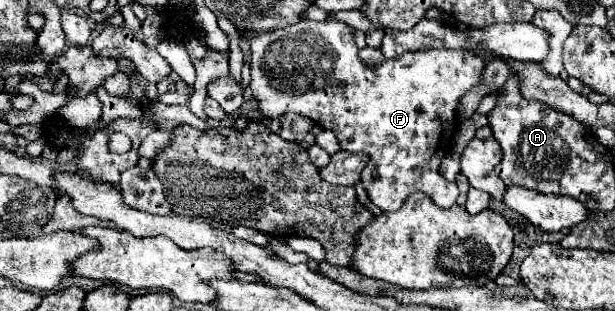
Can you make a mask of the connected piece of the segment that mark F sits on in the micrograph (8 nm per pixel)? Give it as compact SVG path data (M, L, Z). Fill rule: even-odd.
M299 21L295 25L287 25L283 29L277 29L277 31L267 31L267 33L259 33L257 37L251 39L251 91L255 95L255 99L259 101L259 111L265 115L265 117L279 117L287 111L293 111L293 113L299 113L307 119L311 119L313 123L321 125L323 129L329 129L335 133L335 137L339 139L341 143L341 149L345 151L363 151L371 157L371 161L367 163L367 167L363 169L363 175L361 175L361 183L369 195L369 199L385 213L391 213L391 211L399 211L399 207L407 201L407 197L415 191L419 193L425 193L429 199L433 199L433 203L441 209L449 209L455 205L457 197L459 197L459 189L455 183L449 183L447 179L441 177L439 173L439 163L441 159L449 153L445 151L449 145L451 145L451 139L453 139L453 133L457 131L457 125L459 125L459 117L457 117L457 105L459 105L459 99L475 85L481 83L483 79L483 67L485 67L485 61L481 55L477 53L471 53L471 51L459 51L459 49L425 49L425 51L417 51L417 53L405 53L397 59L389 59L389 61L383 61L379 67L375 69L369 69L363 65L363 61L359 59L359 49L357 45L353 43L353 27L345 25L345 23L339 23L339 21Z

